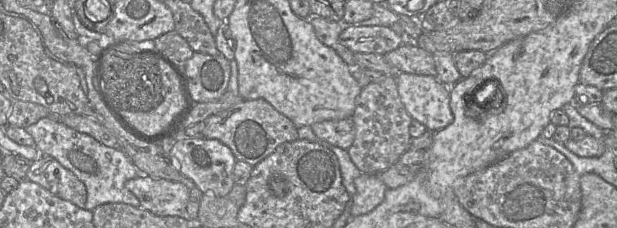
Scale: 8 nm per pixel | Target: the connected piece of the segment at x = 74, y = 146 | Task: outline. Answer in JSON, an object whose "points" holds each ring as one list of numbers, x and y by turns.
{"points":[[56,116,44,117,24,129,33,137,41,155,54,158,83,182,87,190,84,209,93,211,96,207,107,203,125,203,140,207,139,200,125,184,141,173,121,149,101,144,93,137,66,126]]}

